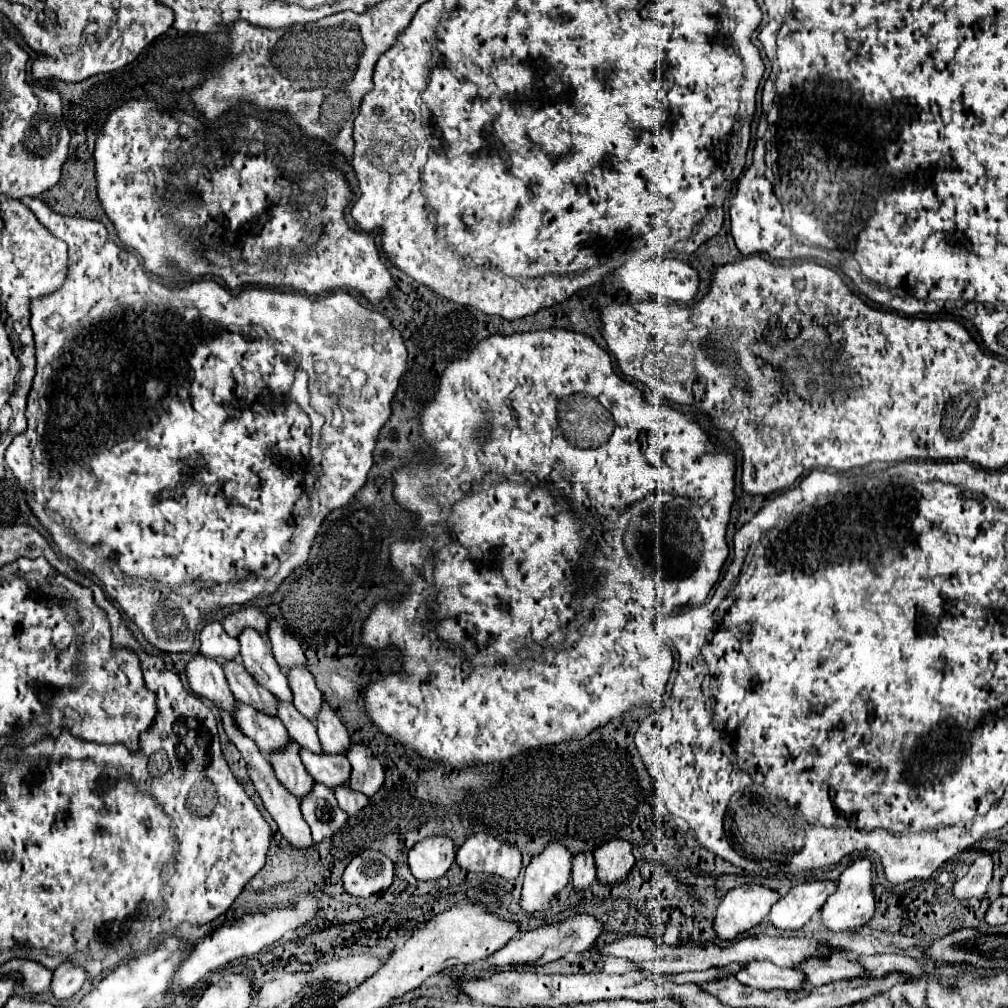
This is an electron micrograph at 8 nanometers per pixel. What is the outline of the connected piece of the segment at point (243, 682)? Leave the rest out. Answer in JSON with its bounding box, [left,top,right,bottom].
[224,661,278,717]

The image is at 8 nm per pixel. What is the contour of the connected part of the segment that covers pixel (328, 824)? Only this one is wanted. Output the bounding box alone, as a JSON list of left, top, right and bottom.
[300,783,348,843]

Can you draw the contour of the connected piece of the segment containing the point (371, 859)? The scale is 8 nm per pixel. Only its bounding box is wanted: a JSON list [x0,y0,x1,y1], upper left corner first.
[342,849,394,897]

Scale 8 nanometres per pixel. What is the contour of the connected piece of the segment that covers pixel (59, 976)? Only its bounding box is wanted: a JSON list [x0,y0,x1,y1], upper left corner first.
[50,963,86,1001]

